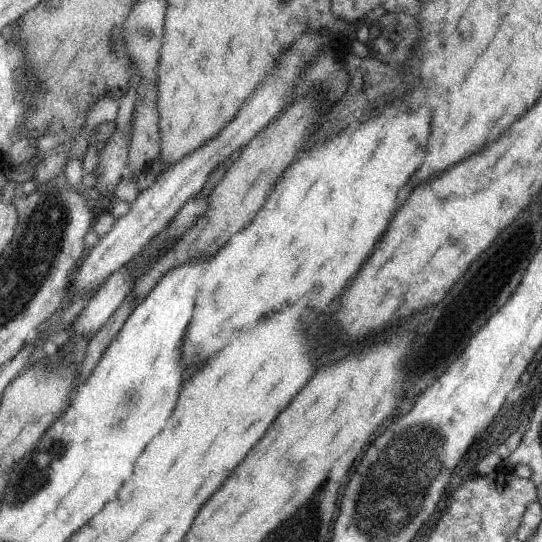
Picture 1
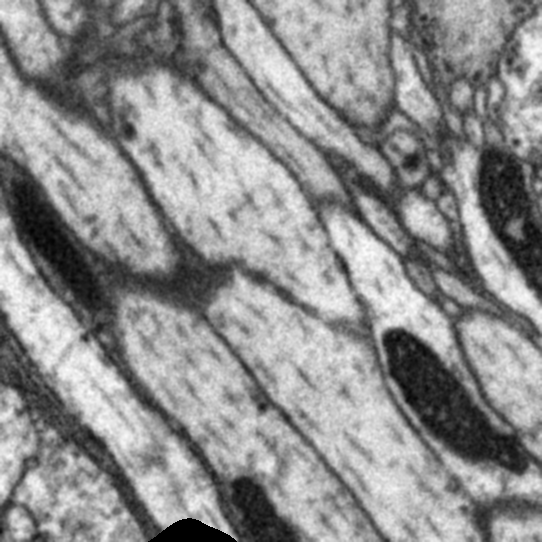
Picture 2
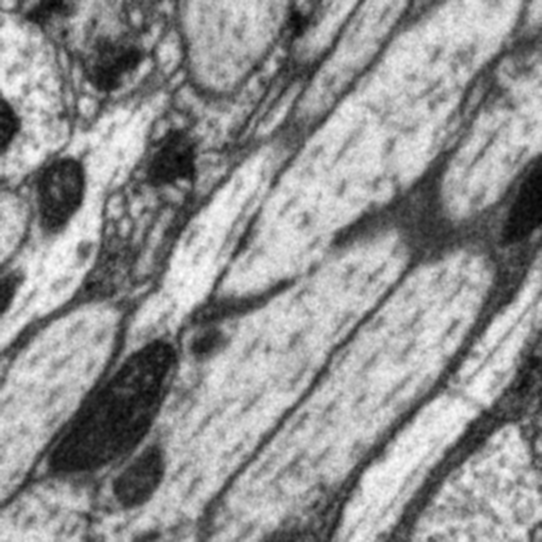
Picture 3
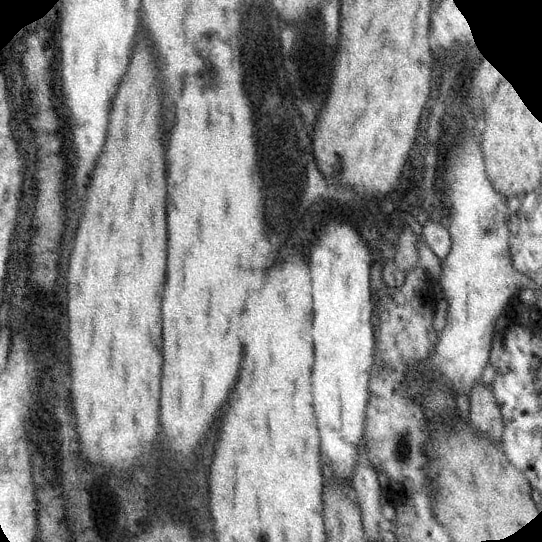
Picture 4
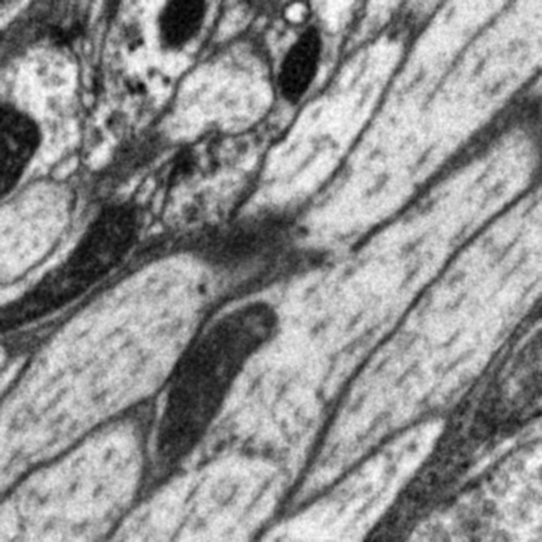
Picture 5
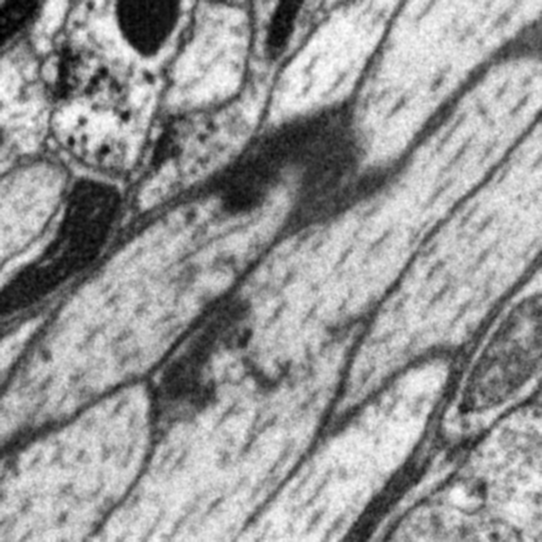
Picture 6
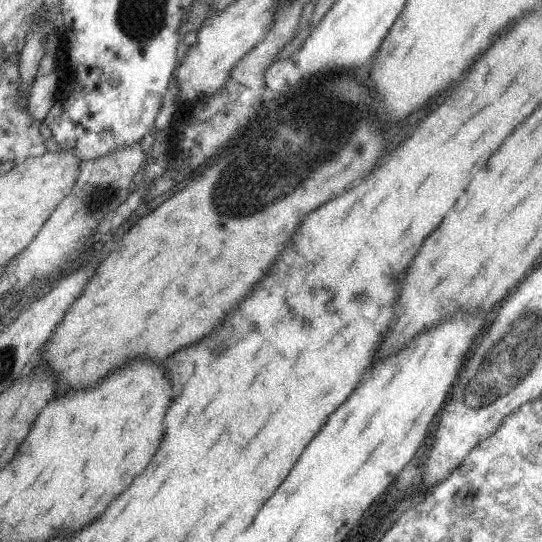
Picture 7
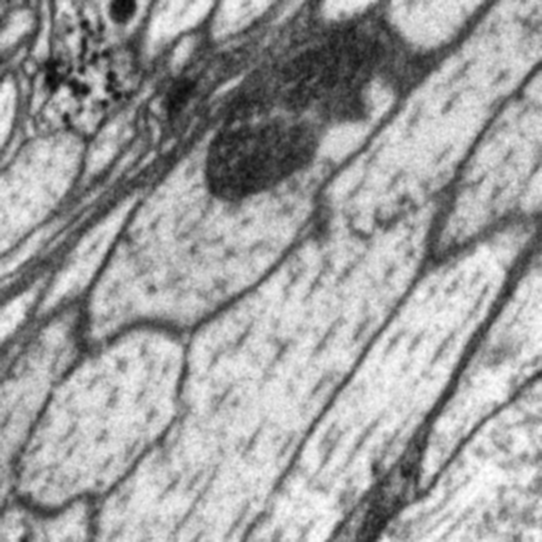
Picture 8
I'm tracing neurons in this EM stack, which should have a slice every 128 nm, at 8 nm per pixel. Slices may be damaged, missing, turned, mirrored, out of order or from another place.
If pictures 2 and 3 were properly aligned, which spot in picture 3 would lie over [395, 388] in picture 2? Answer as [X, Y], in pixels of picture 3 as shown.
[165, 398]

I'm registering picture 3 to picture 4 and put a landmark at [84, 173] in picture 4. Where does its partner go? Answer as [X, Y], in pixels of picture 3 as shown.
[363, 461]

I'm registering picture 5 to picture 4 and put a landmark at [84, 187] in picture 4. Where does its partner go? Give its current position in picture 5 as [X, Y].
[381, 471]

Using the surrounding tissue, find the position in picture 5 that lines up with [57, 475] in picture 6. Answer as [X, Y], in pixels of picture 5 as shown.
[67, 485]

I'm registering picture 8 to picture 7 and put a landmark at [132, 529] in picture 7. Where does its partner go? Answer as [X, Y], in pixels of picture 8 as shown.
[142, 519]

